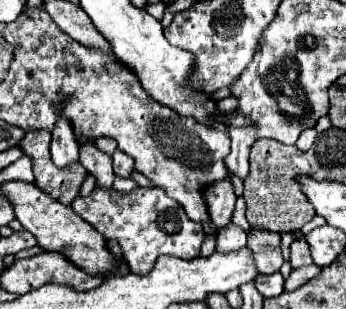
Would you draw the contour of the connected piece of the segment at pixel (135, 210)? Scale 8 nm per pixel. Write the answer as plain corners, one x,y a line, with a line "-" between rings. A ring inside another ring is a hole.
94,188
94,192
88,198
78,196
72,202
72,208
88,222
92,224
106,240
116,238
120,242
124,260
134,274
146,274
146,270
152,270
158,256
168,254
182,260
190,260
194,256
200,256
200,246
204,240
202,224
192,222
182,206
166,196
164,190
158,188
138,188
130,194
122,194
118,190
104,190

